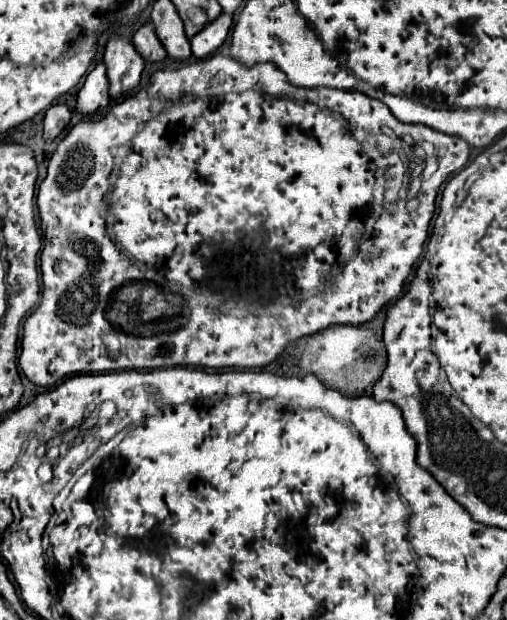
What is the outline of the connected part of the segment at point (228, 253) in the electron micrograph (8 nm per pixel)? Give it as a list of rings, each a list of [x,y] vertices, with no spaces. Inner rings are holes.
[[[214,53],[214,55],[210,55],[210,57],[206,57],[206,59],[194,59],[194,61],[172,61],[172,63],[168,63],[168,65],[166,65],[166,67],[162,67],[162,69],[160,69],[160,71],[156,71],[156,73],[154,73],[154,75],[152,75],[152,77],[150,77],[150,79],[148,79],[148,83],[146,83],[146,87],[142,87],[142,89],[140,89],[140,91],[138,91],[138,93],[132,93],[132,95],[128,95],[128,97],[126,97],[126,99],[122,99],[122,101],[120,101],[120,103],[116,103],[116,105],[112,105],[112,107],[110,107],[110,109],[108,109],[108,111],[106,111],[106,113],[104,113],[104,117],[102,117],[102,119],[98,119],[98,117],[88,117],[88,119],[82,119],[82,121],[80,121],[80,123],[76,123],[76,125],[74,125],[74,127],[72,127],[72,129],[70,129],[70,131],[68,131],[68,135],[66,135],[66,137],[64,137],[64,139],[62,139],[62,141],[60,141],[60,145],[58,145],[58,147],[56,147],[56,151],[54,151],[54,153],[52,153],[52,157],[50,157],[50,163],[48,163],[48,175],[46,175],[46,179],[44,179],[44,181],[42,181],[42,185],[40,185],[40,191],[38,191],[38,211],[40,211],[40,221],[42,221],[42,233],[44,233],[44,249],[42,249],[42,267],[40,267],[40,269],[42,269],[42,283],[44,283],[44,289],[42,289],[42,301],[40,301],[40,305],[38,305],[38,307],[36,307],[36,313],[34,313],[34,311],[32,311],[32,315],[30,315],[30,317],[28,317],[28,319],[26,319],[26,323],[24,323],[24,337],[22,337],[22,351],[20,351],[20,359],[18,359],[18,365],[20,365],[20,369],[22,369],[22,373],[24,373],[24,375],[26,375],[26,377],[28,377],[28,379],[30,379],[30,381],[32,381],[32,383],[34,383],[34,385],[40,385],[40,387],[54,387],[54,385],[56,385],[56,383],[60,383],[60,381],[62,381],[62,379],[66,379],[66,377],[70,377],[70,375],[80,375],[80,371],[82,371],[82,373],[94,373],[94,371],[124,371],[124,369],[162,369],[162,367],[174,367],[174,365],[200,365],[200,367],[218,367],[218,369],[220,369],[220,367],[244,367],[244,369],[246,369],[246,367],[264,367],[264,365],[268,365],[268,363],[272,363],[272,361],[276,361],[276,359],[278,359],[278,357],[280,357],[280,355],[282,355],[282,353],[284,353],[284,349],[286,349],[286,345],[288,345],[288,343],[294,343],[294,341],[298,341],[298,339],[302,339],[302,337],[306,337],[306,335],[312,335],[312,333],[316,333],[316,331],[322,331],[322,329],[324,329],[324,327],[330,327],[330,325],[338,325],[338,323],[348,323],[348,325],[362,325],[362,323],[366,323],[366,321],[372,321],[372,319],[374,319],[374,317],[376,317],[376,313],[378,313],[378,311],[380,311],[380,309],[382,309],[382,307],[384,307],[384,305],[388,305],[388,303],[390,303],[390,301],[392,301],[392,299],[396,299],[396,297],[398,297],[398,295],[400,295],[400,293],[402,293],[402,287],[404,287],[404,283],[406,283],[406,279],[408,279],[408,275],[410,275],[410,271],[412,271],[412,267],[414,267],[414,263],[416,263],[416,261],[418,261],[418,257],[420,257],[420,255],[422,255],[422,245],[424,245],[424,241],[426,241],[426,237],[428,237],[428,225],[430,225],[430,219],[432,219],[432,215],[434,215],[434,203],[436,203],[436,193],[438,193],[438,189],[440,189],[440,185],[442,185],[442,183],[444,183],[444,181],[446,181],[446,179],[448,179],[448,177],[450,177],[450,175],[452,175],[452,173],[456,173],[456,171],[460,171],[460,169],[462,169],[462,167],[464,167],[464,165],[466,165],[466,163],[468,163],[468,157],[470,157],[470,145],[468,145],[468,143],[466,143],[466,141],[464,141],[464,139],[460,139],[460,137],[456,137],[456,135],[444,135],[444,133],[438,133],[438,131],[434,131],[434,129],[430,129],[430,127],[424,127],[424,125],[416,125],[416,123],[402,123],[402,121],[398,121],[398,119],[396,119],[396,117],[394,117],[394,115],[392,115],[392,113],[390,113],[390,109],[388,109],[388,107],[386,107],[386,105],[384,105],[384,103],[382,103],[382,101],[378,101],[378,99],[372,99],[372,97],[368,97],[368,95],[364,95],[364,93],[354,93],[354,91],[336,91],[336,89],[328,89],[328,87],[318,87],[318,89],[302,89],[302,87],[294,87],[294,85],[290,85],[290,83],[288,83],[288,81],[286,81],[286,75],[284,75],[284,73],[282,73],[282,71],[280,71],[280,69],[278,69],[278,67],[276,67],[276,65],[274,65],[274,63],[258,63],[258,65],[252,65],[252,67],[246,67],[246,65],[242,65],[242,63],[240,63],[240,61],[236,61],[236,59],[232,59],[232,57],[230,57],[230,55],[222,55],[222,53]],[[222,73],[230,73],[230,81],[220,81],[220,79],[222,79]],[[354,121],[356,121],[356,123],[380,123],[380,125],[382,125],[382,123],[384,123],[384,125],[386,125],[386,127],[392,127],[392,129],[394,129],[394,133],[396,133],[396,135],[398,135],[398,137],[400,137],[400,135],[404,135],[404,133],[406,133],[406,135],[410,135],[410,137],[412,137],[412,139],[414,139],[414,141],[416,141],[416,143],[420,143],[420,141],[428,141],[428,143],[432,143],[432,145],[434,145],[434,147],[436,147],[436,155],[438,155],[438,169],[436,169],[436,179],[432,179],[432,183],[428,183],[428,179],[426,179],[426,181],[424,181],[424,183],[422,183],[422,193],[418,193],[418,199],[420,199],[420,205],[418,205],[418,209],[416,209],[416,210],[413,210],[413,211],[408,211],[408,210],[407,210],[407,209],[406,209],[406,207],[405,207],[405,205],[404,205],[404,207],[402,207],[402,205],[394,205],[394,207],[393,207],[393,209],[392,209],[392,210],[391,210],[391,211],[390,211],[390,212],[389,212],[389,213],[390,213],[390,216],[391,216],[391,219],[388,219],[388,217],[386,217],[386,215],[382,215],[382,217],[380,217],[380,221],[378,221],[378,220],[377,220],[377,221],[376,221],[376,223],[375,223],[375,225],[374,225],[374,235],[372,235],[372,237],[370,237],[370,239],[368,239],[368,237],[366,237],[366,231],[364,231],[364,217],[368,217],[368,213],[370,213],[370,203],[372,203],[372,193],[374,193],[374,183],[376,183],[376,179],[374,179],[374,169],[376,169],[376,163],[374,163],[374,161],[372,161],[372,159],[370,159],[370,157],[368,157],[368,155],[366,155],[366,153],[364,153],[364,149],[362,149],[362,147],[360,147],[360,141],[358,141],[358,139],[356,139],[356,137],[354,137],[354,135],[352,135],[352,133],[350,133],[350,131],[348,131],[348,123],[354,123]],[[122,143],[130,143],[130,149],[132,149],[132,153],[130,153],[130,155],[128,155],[128,157],[124,157],[124,161],[122,161],[122,165],[120,165],[120,173],[118,173],[118,177],[116,177],[116,179],[114,179],[114,183],[112,183],[112,185],[110,185],[110,183],[108,183],[108,177],[110,177],[110,171],[112,171],[112,159],[110,159],[110,157],[112,157],[112,155],[110,155],[110,147],[118,147],[118,145],[122,145]],[[106,207],[110,207],[110,215],[112,215],[112,231],[110,231],[110,233],[108,233],[108,229],[106,229],[106,213],[108,213],[108,209],[106,209]],[[120,249],[124,249],[124,251],[126,251],[126,253],[128,253],[128,255],[130,255],[130,257],[132,257],[132,259],[126,259],[126,257],[124,257],[124,253],[122,253],[122,251],[120,251]],[[154,283],[156,283],[156,285],[160,285],[160,287],[164,287],[164,289],[166,289],[166,291],[172,291],[172,293],[178,293],[178,295],[184,295],[184,297],[186,297],[186,299],[190,299],[190,297],[196,297],[196,299],[208,299],[208,308],[207,308],[207,307],[204,307],[204,306],[201,306],[201,305],[200,305],[200,304],[199,304],[199,303],[194,303],[194,305],[195,305],[195,306],[193,306],[193,307],[192,307],[192,309],[191,309],[191,310],[192,310],[192,311],[191,311],[191,313],[190,313],[190,309],[188,309],[188,305],[186,305],[186,303],[182,303],[182,307],[176,307],[176,305],[172,305],[172,303],[168,303],[168,301],[166,301],[166,299],[164,299],[164,295],[162,295],[162,293],[160,293],[160,291],[158,291],[158,287],[156,287],[156,285],[154,285]],[[114,289],[118,289],[118,291],[116,291],[116,293],[114,293],[114,295],[112,295],[112,303],[110,303],[110,309],[108,309],[108,321],[110,321],[110,323],[112,323],[112,325],[114,325],[114,329],[116,329],[116,331],[122,331],[122,333],[128,333],[128,335],[138,335],[138,337],[134,337],[134,339],[126,339],[126,337],[124,337],[124,339],[106,339],[106,335],[110,335],[110,333],[114,333],[114,329],[112,329],[112,325],[110,325],[110,323],[108,323],[108,321],[106,321],[106,317],[104,317],[104,309],[106,309],[106,305],[108,305],[108,299],[110,299],[110,293],[112,293],[112,291],[114,291]],[[210,298],[220,298],[220,299],[222,299],[222,301],[219,301],[219,302],[218,302],[218,301],[213,301],[213,307],[210,307],[210,306],[209,306],[209,299],[210,299]],[[216,315],[218,315],[218,325],[214,325],[214,327],[210,327],[210,341],[144,341],[144,337],[150,337],[150,335],[158,335],[158,333],[166,333],[166,331],[176,331],[176,329],[182,329],[182,327],[186,327],[186,325],[188,325],[188,328],[193,328],[193,329],[194,329],[194,330],[193,330],[193,331],[194,331],[194,333],[196,333],[196,335],[200,335],[200,331],[204,331],[204,327],[208,327],[208,319],[212,319],[212,317],[216,317]]]

